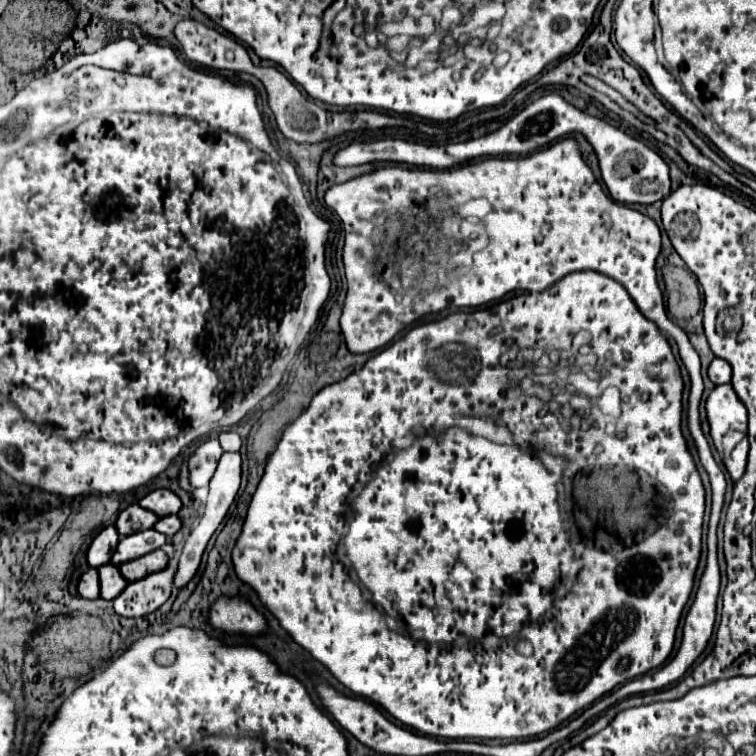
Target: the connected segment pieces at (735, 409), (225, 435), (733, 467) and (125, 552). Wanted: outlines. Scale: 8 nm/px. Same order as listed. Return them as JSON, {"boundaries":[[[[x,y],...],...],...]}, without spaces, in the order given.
{"boundaries":[[[[730,384],[716,386],[710,392],[710,396],[706,398],[706,416],[710,424],[710,436],[720,456],[724,454],[722,438],[728,430],[738,430],[746,434],[746,426],[748,426],[746,406],[740,402],[740,398],[736,396]]],[[[220,432],[218,442],[220,442],[224,452],[238,452],[240,446],[242,446],[242,440],[236,432]]],[[[742,438],[742,440],[736,444],[736,448],[730,452],[728,458],[722,458],[722,462],[724,462],[724,466],[726,466],[726,470],[730,472],[730,476],[732,476],[734,482],[744,474],[746,458],[748,458],[748,440],[746,440],[746,438]]],[[[144,530],[144,532],[136,532],[128,538],[122,538],[112,554],[112,564],[120,566],[124,562],[136,560],[152,550],[158,550],[166,544],[166,536],[156,532],[156,530]]]]}

